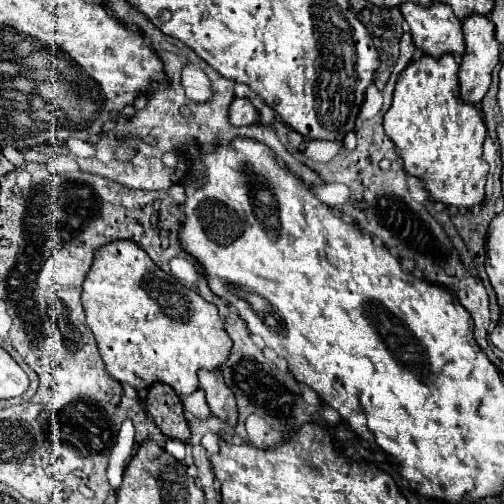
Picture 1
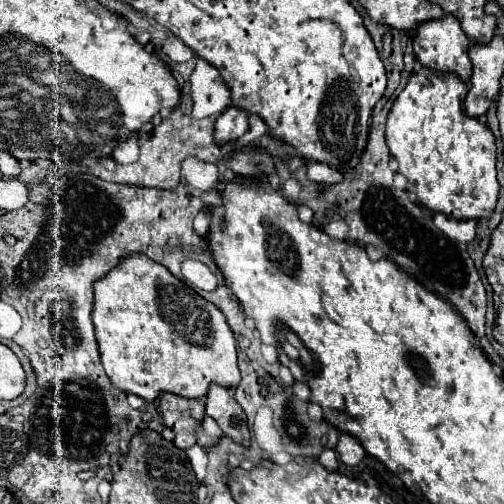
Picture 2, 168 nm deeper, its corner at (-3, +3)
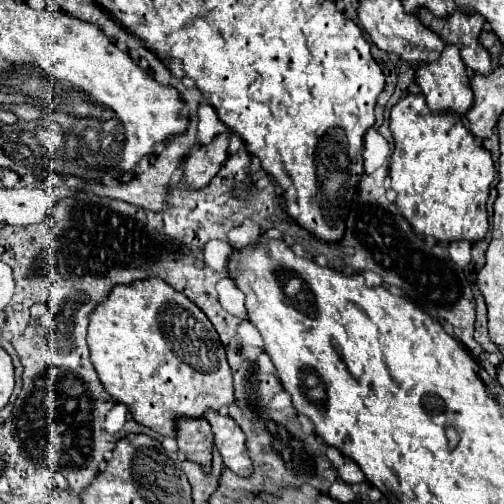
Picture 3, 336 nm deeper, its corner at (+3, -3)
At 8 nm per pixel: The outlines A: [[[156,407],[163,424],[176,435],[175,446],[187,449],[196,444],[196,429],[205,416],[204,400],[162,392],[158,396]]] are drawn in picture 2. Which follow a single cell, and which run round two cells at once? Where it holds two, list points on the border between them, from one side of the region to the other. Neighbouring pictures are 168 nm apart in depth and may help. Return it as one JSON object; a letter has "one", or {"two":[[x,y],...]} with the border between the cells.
{"A":"one"}

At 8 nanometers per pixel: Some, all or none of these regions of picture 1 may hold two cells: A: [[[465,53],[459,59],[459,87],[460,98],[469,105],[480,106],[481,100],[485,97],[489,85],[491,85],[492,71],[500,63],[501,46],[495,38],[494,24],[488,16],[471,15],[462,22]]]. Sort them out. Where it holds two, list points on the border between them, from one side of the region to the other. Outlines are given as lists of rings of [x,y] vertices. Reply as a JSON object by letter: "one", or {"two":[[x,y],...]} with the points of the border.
{"A":"one"}

